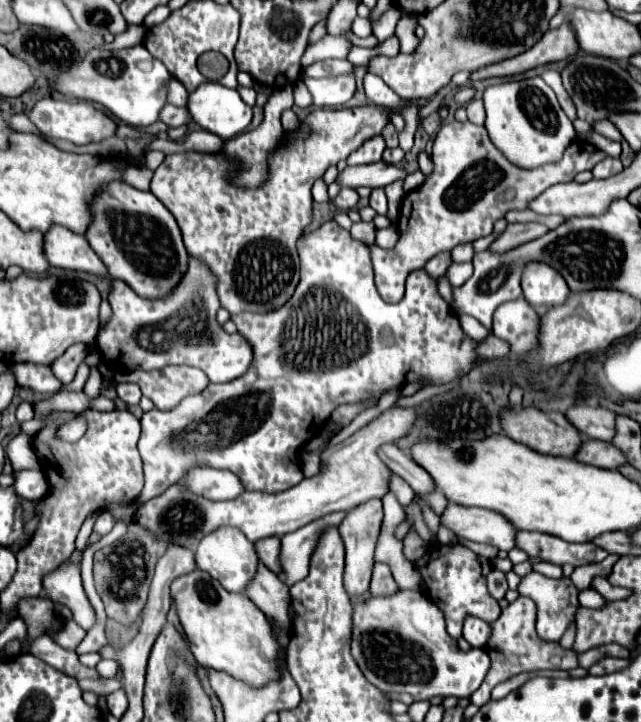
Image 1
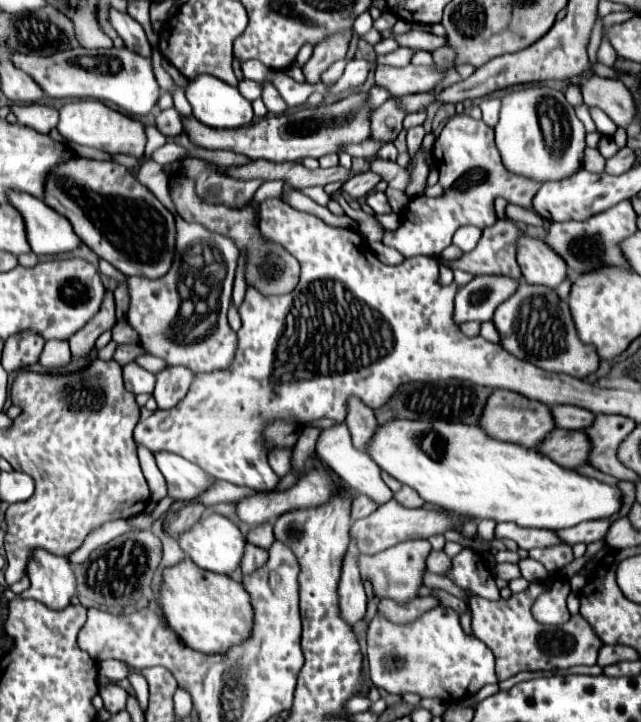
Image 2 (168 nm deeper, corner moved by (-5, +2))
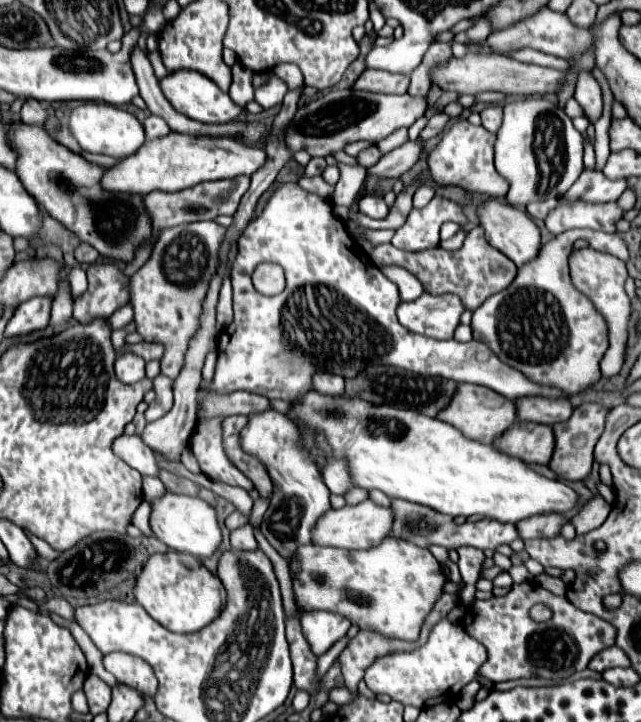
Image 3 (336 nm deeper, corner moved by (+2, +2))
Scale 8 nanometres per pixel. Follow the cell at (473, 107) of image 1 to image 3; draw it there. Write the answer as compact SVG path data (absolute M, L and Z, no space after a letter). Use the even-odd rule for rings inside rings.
M490 105L482 111L482 125L490 131L496 133L502 125L502 107L500 105Z

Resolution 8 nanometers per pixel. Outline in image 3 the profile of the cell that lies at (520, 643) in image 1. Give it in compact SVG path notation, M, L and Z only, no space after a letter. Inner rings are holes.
M534 581L512 585L510 593L504 597L476 601L472 607L468 607L462 627L470 637L486 647L488 659L480 667L478 675L490 679L492 683L520 677L562 681L576 671L584 671L596 653L612 647L616 641L616 627L612 623L576 609L566 597L556 597ZM538 603L552 611L548 621L538 623L530 617L530 609Z

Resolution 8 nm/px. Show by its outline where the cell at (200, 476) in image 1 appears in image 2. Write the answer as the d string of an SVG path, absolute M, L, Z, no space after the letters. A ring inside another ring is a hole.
M157 453L157 465L167 481L167 495L171 499L195 499L201 493L207 493L215 485L215 477L209 475L199 465L175 453Z

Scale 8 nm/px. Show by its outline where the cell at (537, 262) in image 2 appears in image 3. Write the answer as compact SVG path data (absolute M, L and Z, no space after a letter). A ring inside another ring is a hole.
M488 199L488 201L478 203L476 215L478 215L480 225L484 229L486 241L490 245L494 245L498 251L502 251L506 257L510 257L516 263L516 267L522 267L532 257L538 255L538 249L542 245L540 243L540 229L536 227L536 223L532 221L532 217L526 211L514 209L512 205L500 201L500 199Z

